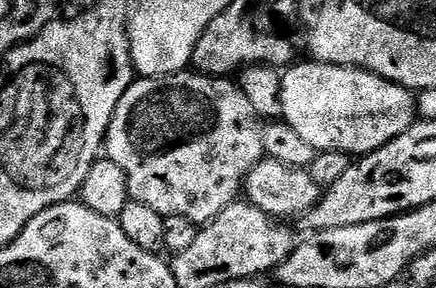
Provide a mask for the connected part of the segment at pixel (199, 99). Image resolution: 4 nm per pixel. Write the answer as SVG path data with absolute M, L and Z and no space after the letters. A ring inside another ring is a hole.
M196 72L168 74L162 78L138 77L123 92L123 100L113 113L109 133L105 136L104 153L127 176L132 201L147 204L167 216L187 216L196 226L203 227L223 208L238 201L249 169L266 157L265 135L251 100L243 96L240 85L225 76Z

